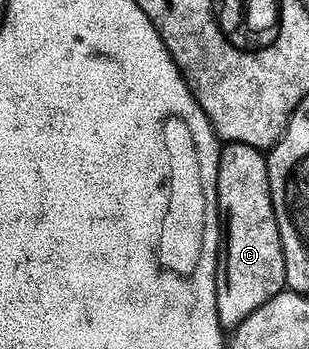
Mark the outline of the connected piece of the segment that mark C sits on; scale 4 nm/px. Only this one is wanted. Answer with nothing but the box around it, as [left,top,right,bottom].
[216,142,286,331]

